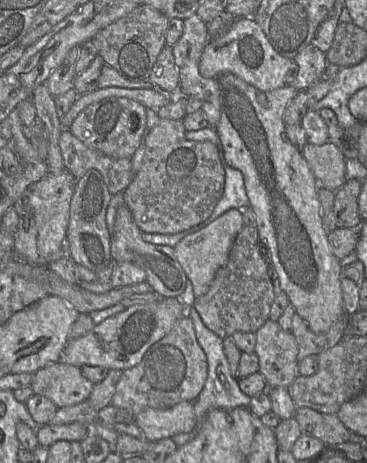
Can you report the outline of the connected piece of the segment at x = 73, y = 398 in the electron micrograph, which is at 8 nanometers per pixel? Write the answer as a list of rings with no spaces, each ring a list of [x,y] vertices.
[[[60,361],[50,363],[33,373],[30,384],[35,394],[51,400],[57,408],[76,405],[88,399],[94,384],[81,372],[81,368]]]

